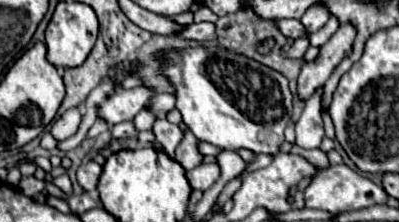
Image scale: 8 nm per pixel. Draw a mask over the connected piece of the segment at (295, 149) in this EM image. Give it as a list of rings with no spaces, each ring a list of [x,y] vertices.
[[[295,143],[292,147],[292,153],[298,154],[302,157],[304,157],[306,160],[308,160],[311,164],[318,168],[327,168],[329,166],[329,160],[327,157],[327,154],[318,149],[311,149],[306,150],[299,146],[297,146]]]

